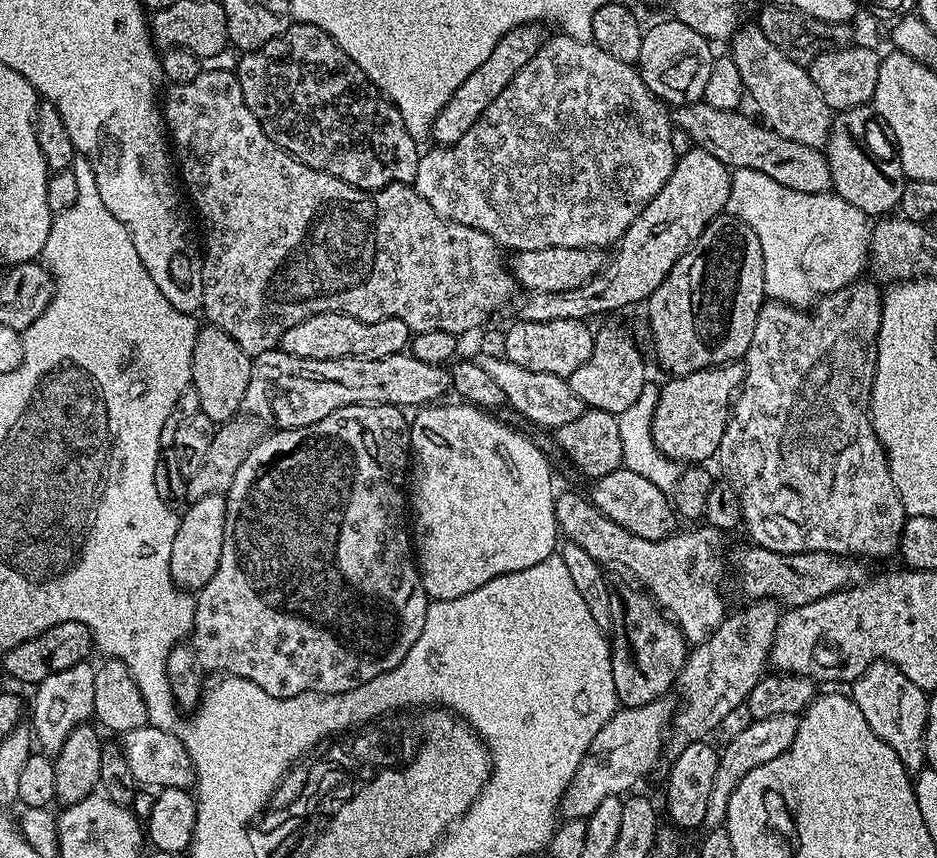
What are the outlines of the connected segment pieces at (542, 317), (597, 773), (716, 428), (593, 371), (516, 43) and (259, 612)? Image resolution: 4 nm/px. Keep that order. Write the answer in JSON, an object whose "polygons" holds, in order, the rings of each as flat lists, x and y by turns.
{"polygons":[[[693,147,679,157,662,190,630,222,623,236,615,245,616,253,610,256,604,269,590,282,574,290,562,290,554,294,533,292,525,295,520,304,519,319,530,322,554,320,582,320,588,316,604,316,631,304,643,305,662,286,666,274,692,248,692,244,706,230,712,220,727,209,730,198,732,172,714,154,705,148]],[[661,698,646,706,621,707,612,715,610,722,606,722,606,726,594,734,590,750,582,758,570,786,560,799,558,808,564,820,585,819,595,810,598,802,602,802,602,798,628,794,635,789,632,787,655,766,656,759,662,756,674,711,673,701,670,701,671,699]],[[743,363,719,364,717,368,698,370,694,374,677,376,660,388,658,406,652,415,652,441,663,456,675,460,684,466,700,466,717,455,722,442,722,434,728,425,728,414,734,403,734,397,744,385]],[[604,328,595,333,590,358,574,374,567,377,570,390,588,408,619,414,630,410,630,405,642,394,644,377,644,356,640,348,620,328]],[[540,22,520,24,498,38,498,44,494,46,494,50,490,50,486,62,482,62,482,66,478,66,478,70,474,70,474,74,470,74,470,78,466,78,466,82,462,82,462,86,458,86,454,94,450,94,450,102,446,102,442,110,438,110,430,133,437,145,447,146,458,142,458,138,462,138,462,134,466,134,466,130,470,130,470,126,478,122,486,106,490,106,490,102,494,102,494,98,498,98,498,94,502,94,502,90,510,86,514,74,518,74,518,70,522,70,522,66,526,66,526,62,530,62,534,54,538,54,546,39,544,28,545,25]],[[351,404,350,406,342,406,338,410,334,410,334,414,322,418,322,422,314,422,310,426,302,426,301,428,272,430,256,443,254,450,250,450,250,454,246,454,246,462,242,462,242,466,238,466,238,474,234,474,234,482,228,487,226,493,228,501,226,506,226,534,222,542,222,558,218,558,218,570,214,570,214,578,210,578,210,582,206,582,206,586,199,589,198,595,195,597,196,613,192,623,192,635,187,640,177,644,168,656,168,681,172,687,176,703,181,709,192,710,199,705,202,689,205,687,204,675,207,672,220,672,216,674,240,676,243,680,249,680,258,686,262,686,262,690,266,690,266,694,274,694,274,698,294,698,303,692,319,692,321,694,349,692,350,689,356,688,360,684,365,684,374,678,378,678,378,674,382,674,386,670,394,670,394,666,398,666,402,662,402,658,406,658,406,654,410,654,410,646,414,646,414,642,418,642,418,634,422,634,426,597,420,570,416,566,414,545,410,535,410,516,406,511,404,471,408,468,408,460,410,464,410,420,406,415,405,409,397,408,395,404]]]}

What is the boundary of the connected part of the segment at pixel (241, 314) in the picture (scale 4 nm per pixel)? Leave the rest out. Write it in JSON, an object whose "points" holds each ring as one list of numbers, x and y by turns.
{"points":[[202,70,189,84,173,84,168,90,168,97,165,100,163,97,162,100,162,119,166,125,167,135,170,137,171,147,174,149,175,159,178,161,178,176,186,189,187,199,194,212,196,207,196,212,204,223,204,244,202,240,204,265,202,266,200,308,208,319,205,321,211,327,220,328,226,334,230,334,230,338,234,338,234,342,242,346,247,356,254,357,263,352,273,351,279,345,282,334,290,330,290,326,298,326,298,322,306,322,306,318,314,318,314,314,323,312,346,314,362,322,398,318,398,322,406,322,408,331,412,334,426,330,446,330,460,338,463,337,463,332,474,331,475,333,481,326,487,325,488,315,498,311,499,308,506,307,511,302,512,295,518,292,516,280,506,267,505,253,496,240,482,230,474,230,465,224,455,224,453,220,443,219,433,210,430,202,426,202,426,198,416,193,412,184,391,184,385,188,379,188,376,192,364,192,361,188,350,186,330,174,306,166,301,160,294,159,289,152,283,152,260,129,258,118,250,114,250,106,246,106,242,98,242,86,238,82,235,71,205,72]]}

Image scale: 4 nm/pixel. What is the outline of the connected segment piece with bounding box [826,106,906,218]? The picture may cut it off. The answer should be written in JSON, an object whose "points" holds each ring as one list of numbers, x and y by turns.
{"points":[[868,106,836,112,830,126,826,155,832,179,831,191,841,196,846,202,850,202,850,206,858,206,858,210,862,210,865,216,884,218,899,209,906,177,899,168,883,168,868,153,867,142,860,140,860,136,867,134,868,123,871,120,874,120,874,112]]}

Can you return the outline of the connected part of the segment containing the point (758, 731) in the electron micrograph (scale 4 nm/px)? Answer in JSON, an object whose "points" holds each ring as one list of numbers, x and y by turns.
{"points":[[790,714,753,720,750,726,746,726,746,730,742,730,742,734,738,734,738,738,727,741,723,745,724,749,719,749,720,765,714,774,714,786,710,790,710,806,706,806,706,818,703,823,705,829,718,828,725,823,730,806,730,794,734,794,738,782,746,778,750,770,770,762,770,758,778,758,778,754,785,752,794,742,799,725,799,719]]}

